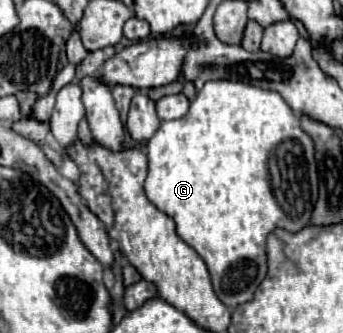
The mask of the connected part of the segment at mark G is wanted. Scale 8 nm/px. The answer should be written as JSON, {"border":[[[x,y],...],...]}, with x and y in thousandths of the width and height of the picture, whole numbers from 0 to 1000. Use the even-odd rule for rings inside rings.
{"border":[[[615,240],[574,276],[545,348],[464,378],[423,456],[434,480],[429,595],[504,655],[522,715],[598,781],[633,895],[668,925],[726,907],[778,823],[778,709],[808,685],[837,697],[889,685],[924,601],[918,426],[878,384],[860,336],[808,276],[673,240]]]}

